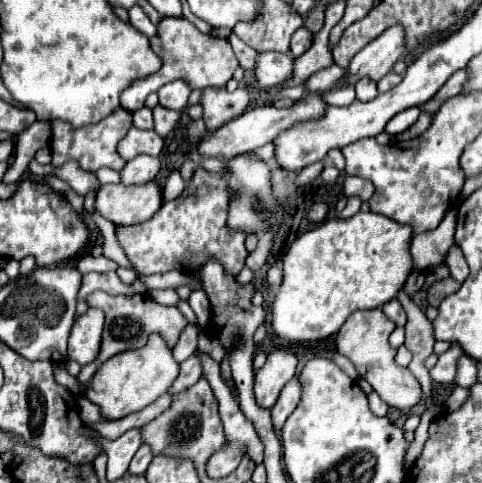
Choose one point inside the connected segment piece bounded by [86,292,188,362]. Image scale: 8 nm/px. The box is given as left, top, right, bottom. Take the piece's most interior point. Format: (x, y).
(129, 321)

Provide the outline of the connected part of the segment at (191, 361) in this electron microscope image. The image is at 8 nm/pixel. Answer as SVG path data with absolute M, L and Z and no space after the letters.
M190 356L188 360L184 360L184 362L180 364L180 374L178 374L178 378L174 380L174 384L170 386L168 394L180 394L180 392L184 392L184 390L190 388L200 376L202 376L200 360L198 360L196 356Z

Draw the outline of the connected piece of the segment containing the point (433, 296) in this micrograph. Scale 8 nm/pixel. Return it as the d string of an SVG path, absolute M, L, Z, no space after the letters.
M444 278L444 280L434 282L428 288L428 302L430 302L430 306L440 306L440 302L444 300L444 296L454 294L458 288L460 288L460 284L456 280L452 280L452 278Z

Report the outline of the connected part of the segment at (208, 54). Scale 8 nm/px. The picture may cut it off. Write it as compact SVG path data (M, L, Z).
M162 18L158 24L158 34L150 38L152 50L162 56L162 68L154 74L150 74L146 80L134 82L130 88L126 88L120 96L122 108L128 112L140 110L144 106L144 100L148 94L158 92L164 84L172 80L186 80L192 90L202 90L202 88L224 88L226 82L232 78L234 70L238 68L238 60L228 44L228 40L218 40L210 38L208 34L198 32L194 24L190 24L184 18Z

